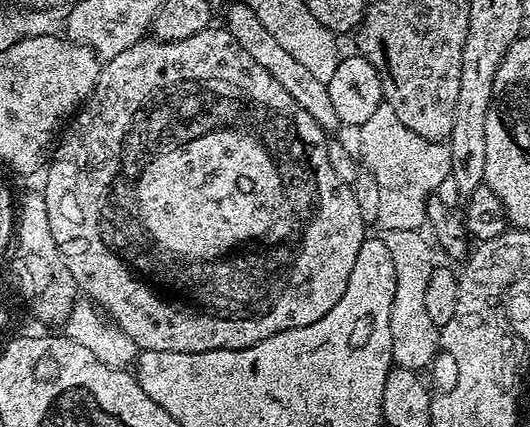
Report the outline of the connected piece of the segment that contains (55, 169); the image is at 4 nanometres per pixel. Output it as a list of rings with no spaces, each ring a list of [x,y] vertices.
[[[209,26],[201,33],[193,33],[193,37],[185,37],[185,41],[160,43],[154,37],[144,37],[137,45],[129,45],[129,49],[125,49],[125,53],[117,53],[117,57],[108,59],[102,64],[99,80],[93,89],[93,93],[88,97],[86,103],[79,108],[74,118],[66,124],[61,138],[54,144],[53,154],[45,167],[47,184],[42,184],[41,187],[45,197],[45,209],[49,209],[49,229],[53,229],[53,241],[59,239],[57,249],[63,247],[60,253],[65,265],[71,263],[69,273],[75,271],[74,275],[79,275],[75,284],[79,286],[80,292],[91,303],[102,308],[109,316],[110,322],[136,342],[140,352],[209,353],[210,351],[240,351],[246,347],[257,345],[277,333],[285,333],[289,329],[301,329],[305,325],[313,325],[313,321],[321,321],[321,317],[325,317],[325,313],[329,313],[329,309],[333,309],[333,305],[337,305],[337,301],[341,301],[341,293],[345,293],[345,289],[349,285],[349,276],[353,274],[353,265],[357,261],[357,253],[361,250],[365,238],[365,232],[363,232],[365,224],[357,205],[357,198],[354,197],[352,191],[352,184],[337,177],[337,173],[334,172],[329,163],[328,144],[328,132],[324,131],[321,125],[317,125],[317,121],[313,121],[313,117],[309,117],[309,113],[305,113],[305,109],[301,109],[301,105],[297,105],[297,101],[293,101],[293,97],[289,97],[289,93],[285,93],[282,85],[265,69],[261,69],[261,65],[257,65],[257,61],[253,61],[253,57],[249,57],[249,53],[245,53],[245,49],[241,49],[241,45],[237,45],[237,41],[227,32],[226,26]]]

